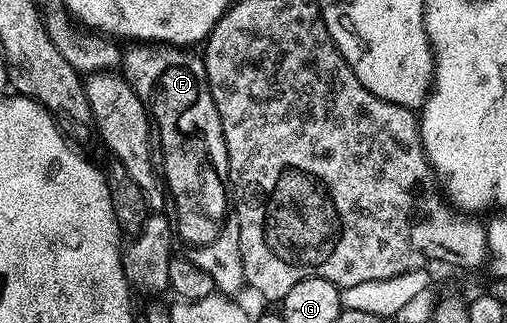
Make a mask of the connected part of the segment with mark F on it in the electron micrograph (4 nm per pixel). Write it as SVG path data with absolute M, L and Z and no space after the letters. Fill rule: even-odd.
M131 45L128 51L124 50L121 55L121 74L124 79L130 83L131 88L139 94L141 101L147 107L147 113L150 122L153 124L153 135L157 140L157 163L161 168L161 179L165 184L166 194L169 196L169 203L175 206L177 221L174 220L173 227L183 239L183 247L186 258L193 261L193 265L197 265L197 269L203 269L205 273L213 279L213 285L216 292L226 297L235 297L239 290L244 290L245 280L243 277L243 262L241 261L241 245L239 244L239 226L237 225L237 217L233 214L233 200L229 194L229 184L227 182L227 150L225 149L225 137L221 129L221 121L217 113L217 105L211 96L211 90L207 84L207 74L205 73L205 65L202 58L198 54L194 55L194 50L184 49L181 47L172 47L170 45Z

